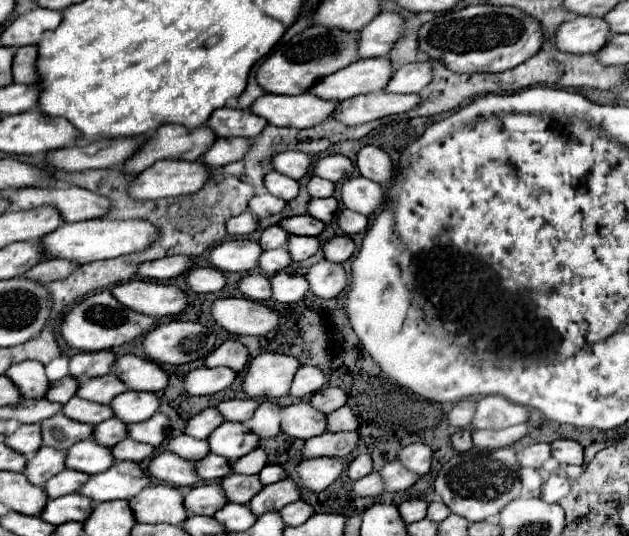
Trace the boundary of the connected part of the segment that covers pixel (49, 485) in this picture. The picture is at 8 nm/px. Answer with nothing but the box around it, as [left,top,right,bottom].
[44,470,88,498]

